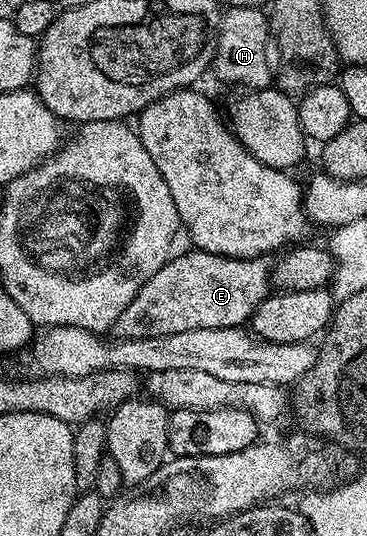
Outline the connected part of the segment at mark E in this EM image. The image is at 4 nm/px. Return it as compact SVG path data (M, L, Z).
M189 249L186 255L174 254L146 283L141 284L139 293L119 313L112 334L119 339L142 339L143 337L167 337L171 333L187 333L187 329L219 329L239 327L252 320L255 309L271 294L271 276L274 264L264 255L253 259L240 259L216 255L206 251Z

